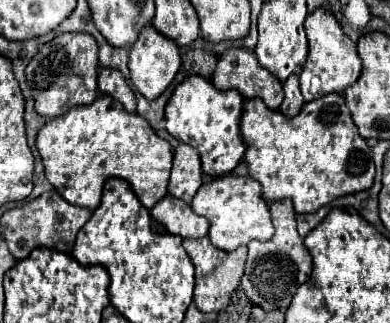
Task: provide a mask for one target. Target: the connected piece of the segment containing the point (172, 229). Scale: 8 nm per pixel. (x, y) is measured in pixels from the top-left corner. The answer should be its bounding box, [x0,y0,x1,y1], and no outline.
[151,195,209,237]

